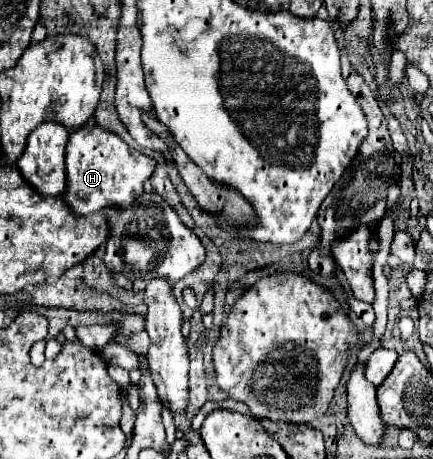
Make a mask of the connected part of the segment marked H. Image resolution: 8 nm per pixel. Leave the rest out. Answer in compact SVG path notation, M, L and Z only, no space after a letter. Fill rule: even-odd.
M80 127L70 131L66 145L66 201L74 213L100 211L110 205L130 207L144 189L144 181L154 173L156 161L124 143L104 127Z

